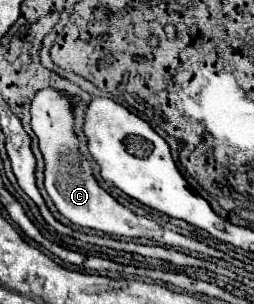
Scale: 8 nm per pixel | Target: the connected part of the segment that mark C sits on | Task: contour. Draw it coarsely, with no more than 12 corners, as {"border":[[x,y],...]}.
{"border":[[42,89],[32,131],[46,191],[72,225],[212,249],[138,217],[94,179],[64,93]]}

